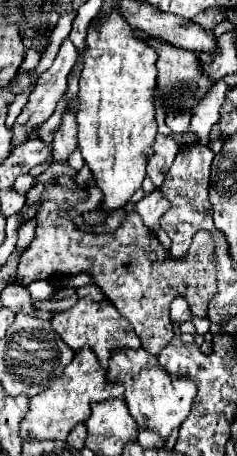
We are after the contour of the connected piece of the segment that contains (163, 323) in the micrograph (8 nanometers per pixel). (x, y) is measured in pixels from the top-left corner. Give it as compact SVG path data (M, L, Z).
M53 185L47 189L47 201L43 203L41 211L38 211L36 220L37 227L35 237L29 247L21 257L19 269L17 269L17 279L23 285L29 285L35 279L49 279L49 277L75 277L79 273L89 273L91 275L91 285L99 287L105 297L117 307L117 311L129 319L129 323L133 325L135 333L141 337L143 349L159 355L161 349L173 339L173 323L169 317L169 305L175 297L185 297L191 313L195 317L207 317L207 305L209 299L215 295L217 283L215 283L215 275L213 275L213 239L211 235L207 235L207 231L201 231L195 235L193 245L189 247L187 255L181 259L175 259L171 255L169 249L165 249L159 239L155 237L153 231L149 231L143 223L141 217L131 211L123 225L115 231L115 233L107 233L107 235L97 235L97 233L89 233L89 231L81 231L79 227L75 227L75 223L69 219L67 209L75 207L77 203L85 201L89 197L89 191L69 192L61 189L59 185Z

